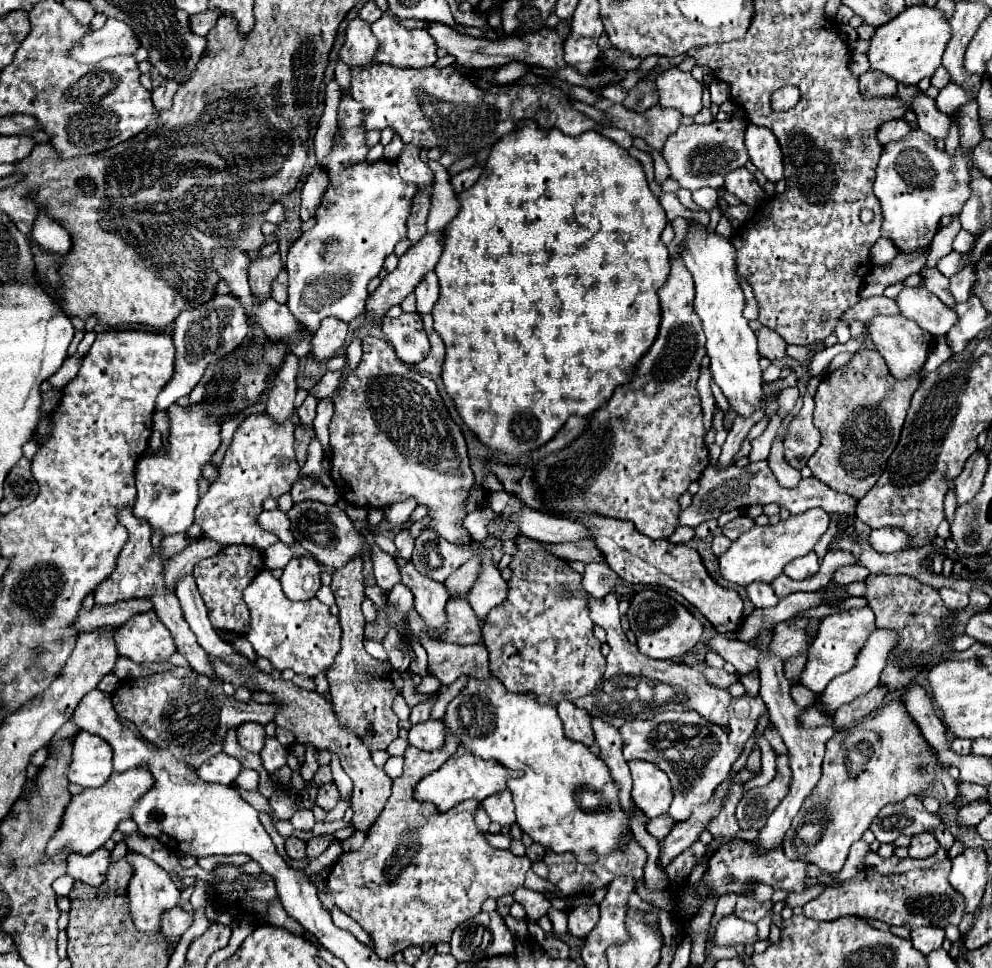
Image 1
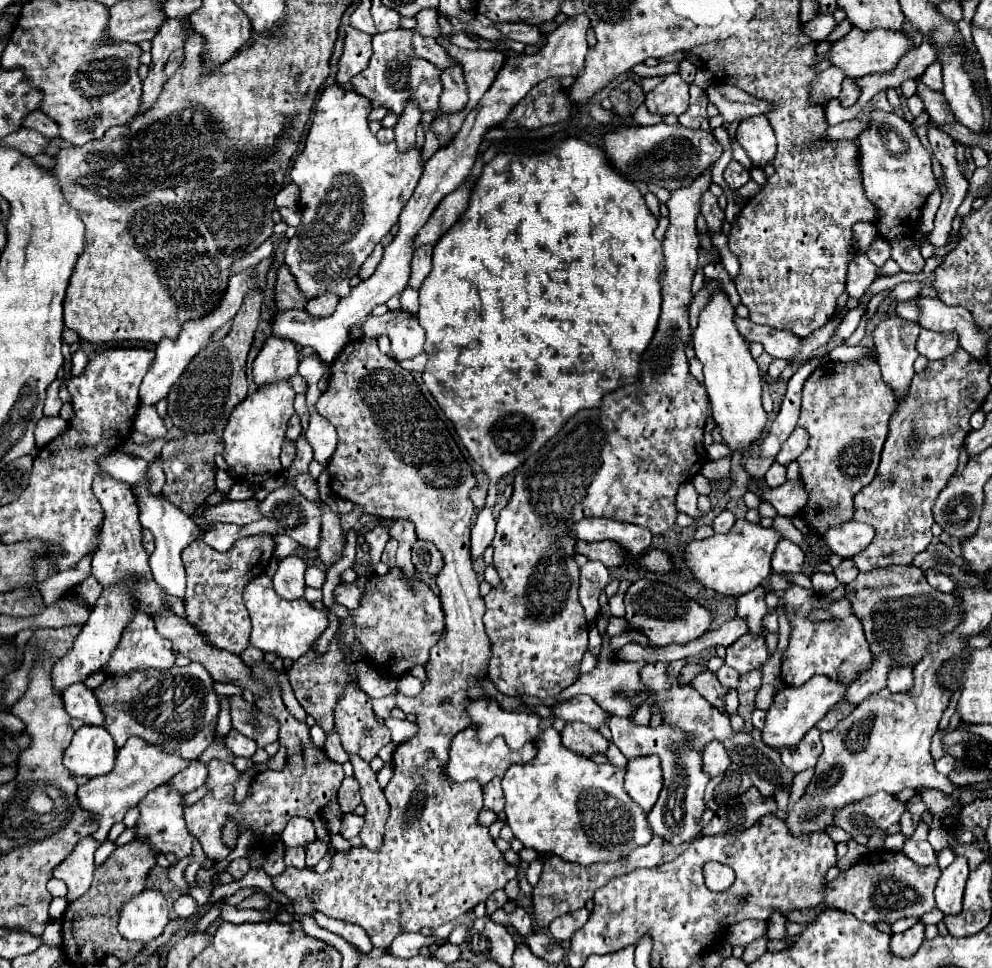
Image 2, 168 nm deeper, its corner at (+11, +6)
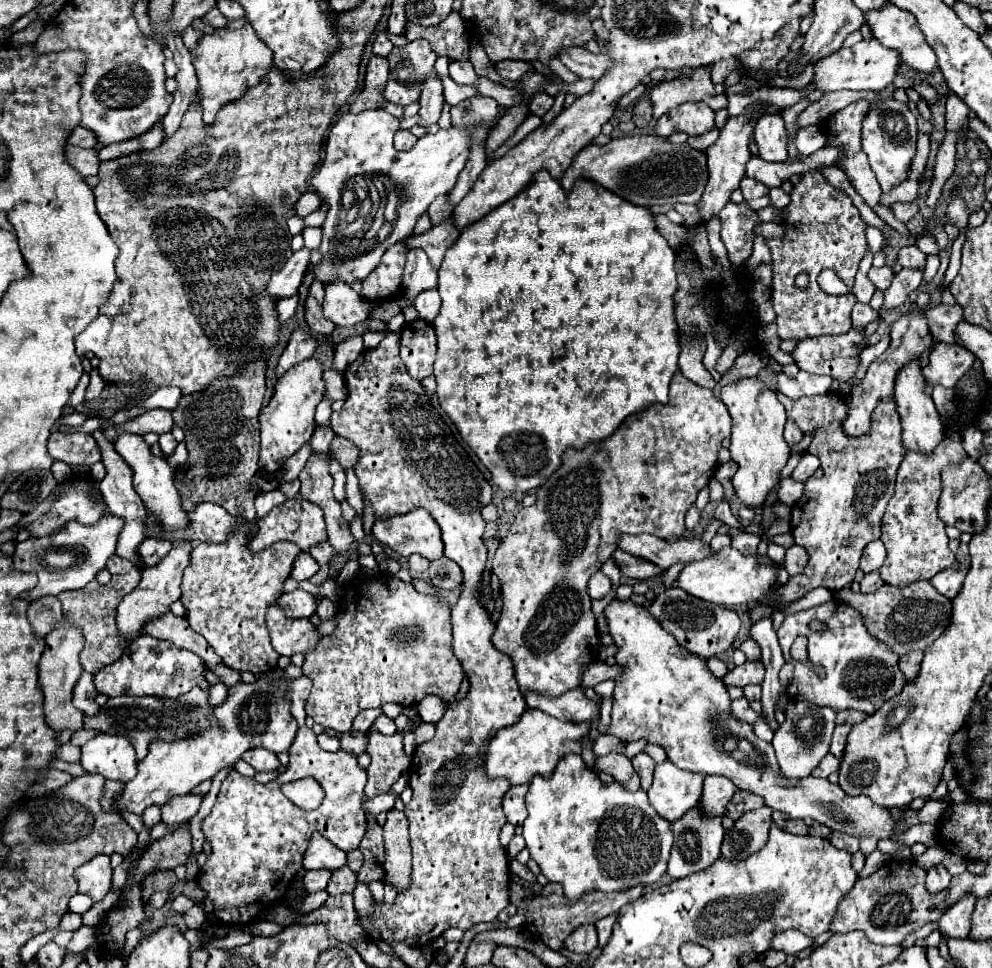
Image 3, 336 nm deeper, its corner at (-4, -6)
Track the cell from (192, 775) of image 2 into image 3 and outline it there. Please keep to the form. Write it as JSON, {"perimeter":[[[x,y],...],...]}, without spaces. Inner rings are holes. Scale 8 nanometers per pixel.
{"perimeter":[[[185,794],[185,796],[175,796],[171,798],[171,802],[167,802],[161,808],[161,822],[167,826],[175,826],[175,824],[183,824],[187,820],[191,820],[199,806],[203,802],[203,796],[195,796],[195,794]]]}

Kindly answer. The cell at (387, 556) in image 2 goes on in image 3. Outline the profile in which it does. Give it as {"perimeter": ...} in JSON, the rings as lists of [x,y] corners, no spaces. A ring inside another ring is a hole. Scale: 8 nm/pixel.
{"perimeter":[[[413,554],[413,556],[407,558],[407,566],[409,566],[411,574],[423,574],[429,568],[429,560],[425,560],[419,554]]]}

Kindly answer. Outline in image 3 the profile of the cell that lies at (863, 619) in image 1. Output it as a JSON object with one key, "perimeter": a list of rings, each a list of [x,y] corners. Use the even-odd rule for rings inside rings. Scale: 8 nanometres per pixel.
{"perimeter":[[[831,600],[811,610],[803,610],[787,616],[781,628],[777,630],[777,637],[781,650],[785,654],[785,660],[787,662],[791,660],[795,666],[793,682],[787,688],[787,694],[791,700],[807,700],[817,706],[829,706],[835,712],[851,708],[871,716],[889,698],[897,696],[905,686],[903,672],[899,670],[899,656],[891,652],[891,648],[885,642],[879,642],[877,638],[873,638],[867,632],[861,614],[855,608],[847,606],[845,602]],[[813,620],[823,622],[825,630],[819,630],[819,632],[811,630],[809,624]],[[799,634],[809,638],[809,644],[807,644],[809,664],[797,662],[789,654],[791,644]]]}

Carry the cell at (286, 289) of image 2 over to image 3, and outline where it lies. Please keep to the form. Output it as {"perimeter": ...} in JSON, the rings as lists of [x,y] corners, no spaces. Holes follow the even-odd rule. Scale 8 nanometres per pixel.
{"perimeter":[[[315,280],[309,288],[309,296],[307,296],[307,302],[305,302],[305,318],[307,318],[311,332],[329,336],[333,332],[335,324],[323,316],[323,308],[321,308],[323,296],[325,296],[325,290],[321,288],[321,282]]]}

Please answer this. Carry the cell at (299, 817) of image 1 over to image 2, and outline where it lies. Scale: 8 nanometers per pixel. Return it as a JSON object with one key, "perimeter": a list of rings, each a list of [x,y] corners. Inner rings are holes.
{"perimeter":[[[292,818],[292,822],[286,824],[280,838],[284,846],[306,846],[312,840],[316,840],[314,824],[308,818]]]}

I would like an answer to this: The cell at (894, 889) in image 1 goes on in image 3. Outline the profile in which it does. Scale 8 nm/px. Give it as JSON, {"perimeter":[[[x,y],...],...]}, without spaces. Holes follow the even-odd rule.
{"perimeter":[[[889,860],[885,866],[881,866],[875,874],[859,878],[855,886],[841,898],[837,906],[837,914],[829,926],[829,932],[851,932],[861,930],[869,940],[875,944],[901,944],[903,938],[911,932],[921,928],[923,924],[937,922],[941,918],[939,914],[939,902],[945,900],[945,892],[941,894],[927,894],[925,890],[925,870],[919,868],[913,860]]]}

